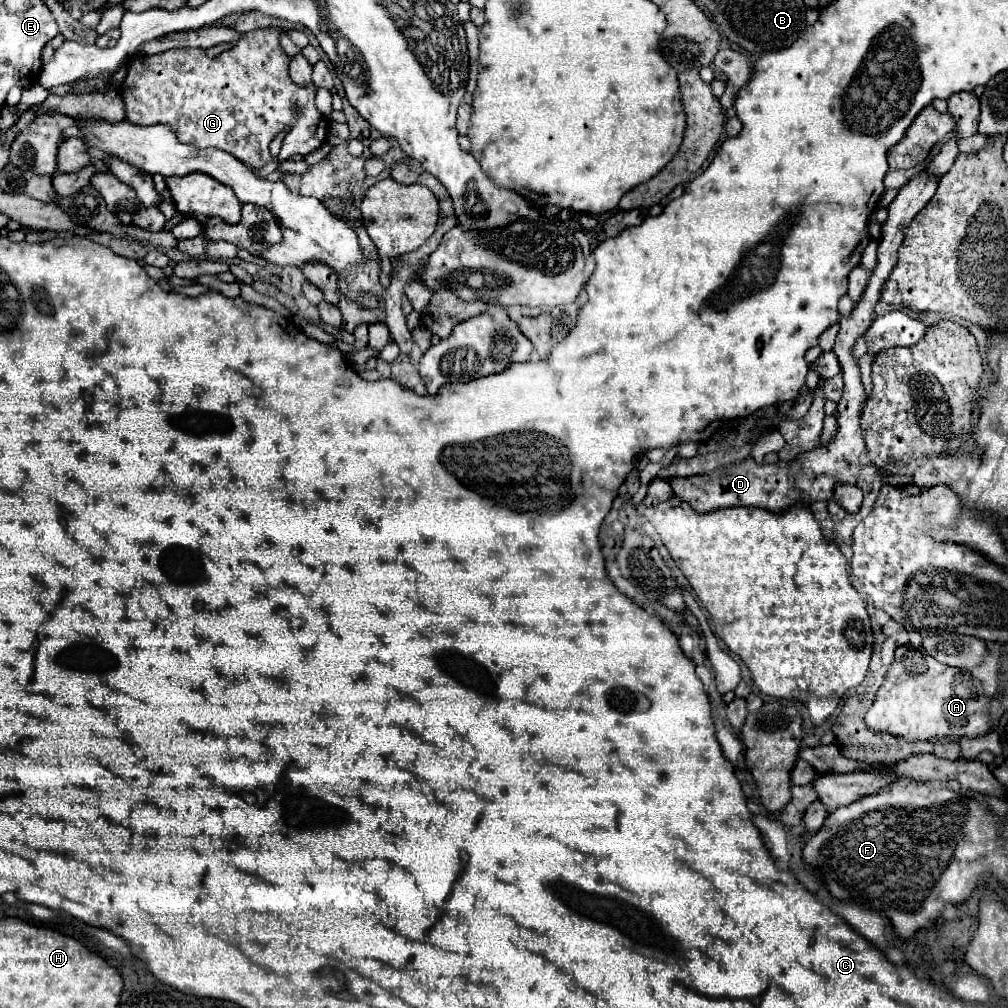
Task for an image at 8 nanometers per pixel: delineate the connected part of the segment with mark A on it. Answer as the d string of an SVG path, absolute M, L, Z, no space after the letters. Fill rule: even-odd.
M897 646L895 660L889 666L885 682L867 712L867 726L875 732L905 736L907 740L931 740L951 736L984 735L989 730L989 700L981 684L967 670L951 668L937 662L921 646Z

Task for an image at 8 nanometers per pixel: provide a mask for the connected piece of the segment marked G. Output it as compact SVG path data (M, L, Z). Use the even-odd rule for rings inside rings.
M263 28L263 30L253 30L253 32L247 32L241 36L241 40L227 52L219 54L217 58L209 58L205 54L205 50L199 50L199 48L175 48L171 52L161 52L161 54L155 54L155 56L133 56L127 64L127 76L123 80L123 88L121 88L121 94L123 94L123 102L125 102L125 114L127 114L127 120L131 120L133 124L139 124L139 126L153 126L153 124L165 124L169 126L177 138L185 144L193 144L197 148L209 148L209 146L215 146L219 150L225 150L229 154L233 154L235 158L239 158L241 162L245 162L247 166L251 168L263 168L267 162L283 162L295 154L309 154L313 152L315 148L319 148L325 138L327 138L327 120L321 116L321 112L315 108L315 86L297 86L291 78L289 78L289 56L285 54L285 50L281 48L279 44L279 36L283 34L281 28ZM283 132L283 146L281 146L281 152L279 156L271 156L269 152L269 142Z

